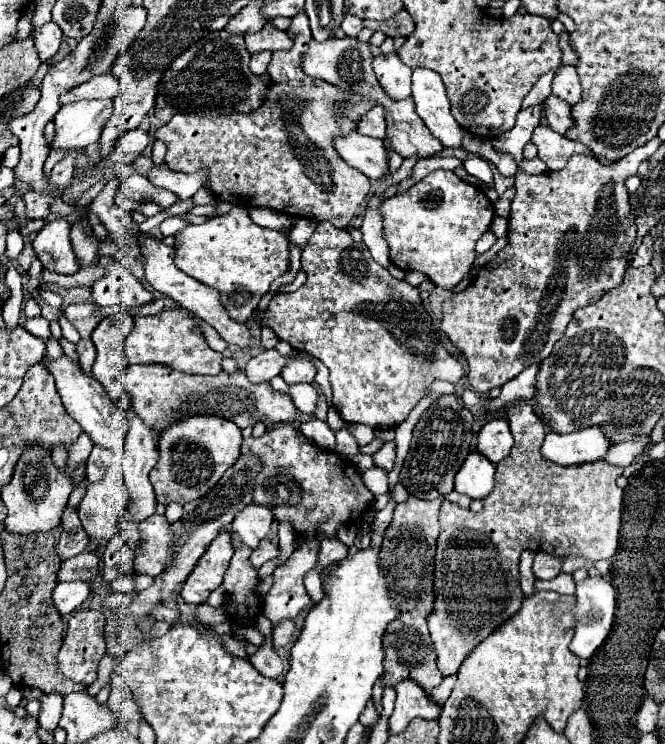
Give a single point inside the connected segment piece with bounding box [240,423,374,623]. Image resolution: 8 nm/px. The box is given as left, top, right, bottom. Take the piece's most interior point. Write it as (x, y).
(316, 492)

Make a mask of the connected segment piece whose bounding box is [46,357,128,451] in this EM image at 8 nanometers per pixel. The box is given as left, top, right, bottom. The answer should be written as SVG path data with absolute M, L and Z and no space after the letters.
M62 357L58 361L46 363L48 371L54 375L56 379L56 389L62 397L62 403L68 411L68 415L80 423L80 427L92 437L92 441L100 447L106 447L110 451L122 451L124 449L124 439L126 439L126 421L122 411L110 401L110 397L106 395L104 387L94 379L88 377L86 373L82 373L80 367L76 367L68 357Z

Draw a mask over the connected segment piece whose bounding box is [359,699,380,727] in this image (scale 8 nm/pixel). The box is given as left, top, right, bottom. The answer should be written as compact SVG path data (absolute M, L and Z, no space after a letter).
M372 699L368 702L364 713L360 716L359 721L365 727L374 727L380 720L380 714L376 711Z

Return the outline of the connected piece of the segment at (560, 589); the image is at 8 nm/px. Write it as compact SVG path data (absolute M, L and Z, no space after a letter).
M562 573L562 575L558 575L558 579L550 579L550 581L536 581L534 593L538 593L538 591L556 591L556 593L560 593L560 595L574 595L576 585L574 585L572 575Z

